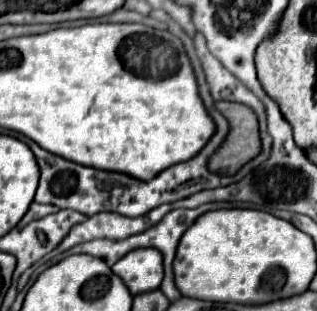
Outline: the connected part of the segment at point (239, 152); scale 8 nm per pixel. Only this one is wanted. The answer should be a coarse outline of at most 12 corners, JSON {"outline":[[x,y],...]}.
{"outline":[[217,101],[229,133],[207,167],[235,175],[261,151],[249,107]]}

